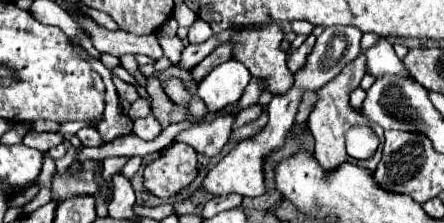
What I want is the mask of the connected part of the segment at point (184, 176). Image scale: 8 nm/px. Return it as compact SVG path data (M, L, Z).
M175 143L165 155L145 167L145 187L157 197L171 197L197 175L197 151L187 143Z

